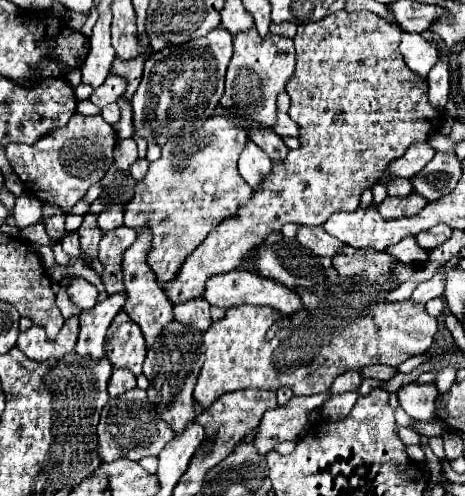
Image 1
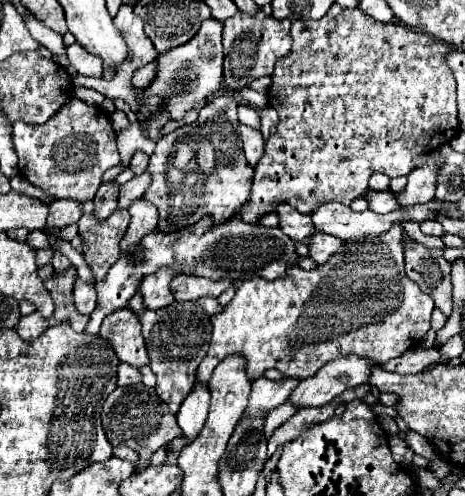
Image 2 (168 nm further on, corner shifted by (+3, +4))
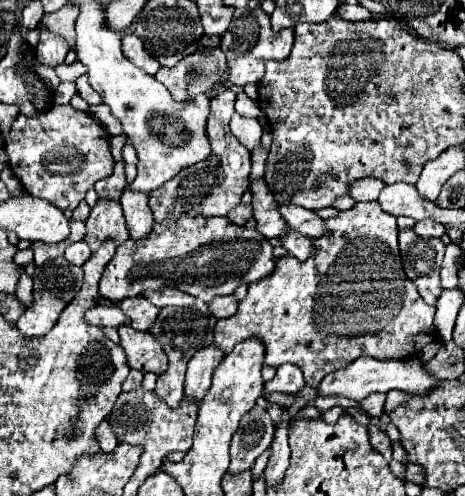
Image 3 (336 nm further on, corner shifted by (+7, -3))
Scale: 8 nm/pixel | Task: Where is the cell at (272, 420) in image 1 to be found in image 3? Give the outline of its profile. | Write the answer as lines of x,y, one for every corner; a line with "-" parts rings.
361,355
355,361
351,361
347,367
325,375
325,379
317,387
317,393
319,393
319,397
345,397
351,401
363,401
365,397
369,397
375,391
387,393
391,389
401,389
401,391
423,395
425,391
429,391
429,387
433,387
433,383
437,383
437,379
423,371
423,363
419,359
377,361
369,355

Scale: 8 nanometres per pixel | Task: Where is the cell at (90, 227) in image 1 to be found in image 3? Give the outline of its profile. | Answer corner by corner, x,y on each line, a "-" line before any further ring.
115,163
113,175
109,175
107,179
101,179
95,183
95,191
99,199
111,199
111,201
119,201
123,195
123,189
127,187
125,183
125,163

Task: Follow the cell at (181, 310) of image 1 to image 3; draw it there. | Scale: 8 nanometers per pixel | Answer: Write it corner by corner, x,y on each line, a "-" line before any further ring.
233,295
229,297
221,297
221,299
213,299
209,303
209,313
217,319
225,319
229,315
233,315
237,311
237,299

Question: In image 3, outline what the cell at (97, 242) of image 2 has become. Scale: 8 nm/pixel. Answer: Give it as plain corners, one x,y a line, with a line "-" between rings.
107,199
97,201
97,205
91,209
89,219
85,221
85,227
85,243
91,247
91,251
97,251
105,241
115,241
115,245
121,245
129,239
121,205

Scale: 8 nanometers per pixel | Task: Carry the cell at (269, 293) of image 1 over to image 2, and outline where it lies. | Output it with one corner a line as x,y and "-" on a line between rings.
177,274
173,278
173,296
177,302
187,302
187,300
199,300
203,296
221,296
225,288
229,288
233,282
231,280
207,280
207,278
197,278
197,276
185,276

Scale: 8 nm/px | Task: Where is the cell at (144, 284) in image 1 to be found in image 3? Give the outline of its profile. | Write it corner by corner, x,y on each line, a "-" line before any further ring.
125,189
121,195
121,207
127,219
127,229
131,239
135,241
145,239
153,227
153,213
147,201
149,201
149,195
137,195
129,189

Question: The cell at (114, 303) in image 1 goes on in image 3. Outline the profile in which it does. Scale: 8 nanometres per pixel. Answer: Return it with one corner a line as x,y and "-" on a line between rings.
187,215
179,221
167,219
165,223
155,223
147,239
127,239
117,247
103,271
99,295
111,301
123,301
143,291
173,287
211,303
219,295
233,295
239,285
251,285
271,275
275,269
275,255
269,239
255,229
235,225
229,229
229,225
233,223
219,217
189,219

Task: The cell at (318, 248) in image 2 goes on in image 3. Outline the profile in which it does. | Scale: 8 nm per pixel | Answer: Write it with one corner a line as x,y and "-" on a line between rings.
289,229
285,231
285,235
281,235
281,241
283,241
283,247
293,255
297,257
299,261
307,261
309,259
309,253
313,251
313,239

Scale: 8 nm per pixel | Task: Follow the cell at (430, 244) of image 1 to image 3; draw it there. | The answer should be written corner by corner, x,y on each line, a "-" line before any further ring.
425,219
425,221
419,221
415,223
413,231
419,235
419,237
441,237
445,233
443,225
433,221
433,219

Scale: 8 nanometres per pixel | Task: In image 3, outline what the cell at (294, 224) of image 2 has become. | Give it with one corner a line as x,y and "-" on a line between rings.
263,179
251,181
251,193
253,193
253,217
257,221
257,231
261,231
261,235
265,235
267,239
281,237
289,225
281,217
277,203
273,201
273,195
263,183

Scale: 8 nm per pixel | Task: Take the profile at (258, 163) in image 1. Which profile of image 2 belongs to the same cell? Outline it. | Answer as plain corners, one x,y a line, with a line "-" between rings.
239,124
239,134
241,134
241,140
243,140
243,150
245,150
245,156
247,156
247,162
251,166
255,166
259,162
259,158
263,156
263,136
259,130
255,128
249,128
245,124

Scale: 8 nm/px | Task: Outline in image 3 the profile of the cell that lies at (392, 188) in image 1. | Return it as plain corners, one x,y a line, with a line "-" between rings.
369,177
369,179
361,179
361,181
353,183
349,195
355,201
375,201
379,197
379,191
381,189
383,189
383,183
379,179

